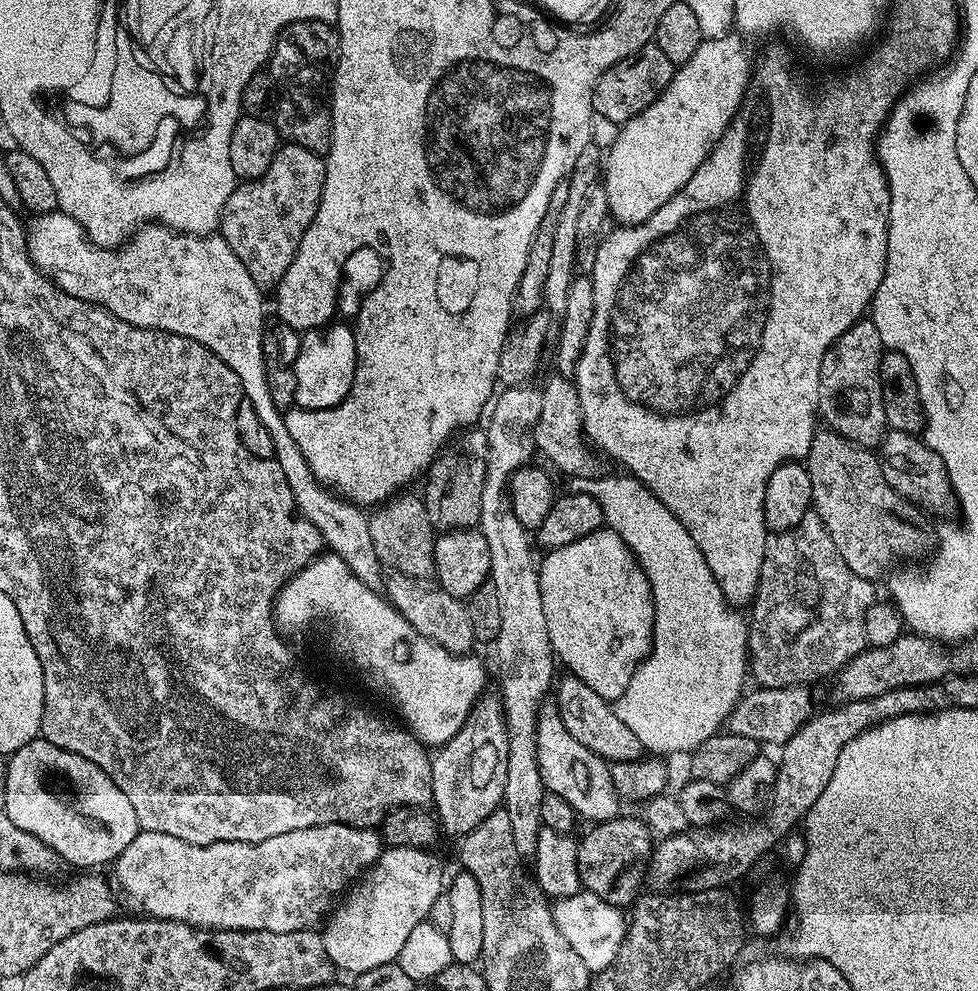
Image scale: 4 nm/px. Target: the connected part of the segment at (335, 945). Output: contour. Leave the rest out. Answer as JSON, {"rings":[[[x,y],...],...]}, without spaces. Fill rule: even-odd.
{"rings":[[[385,847],[376,863],[347,889],[343,899],[331,909],[322,928],[326,954],[330,954],[333,965],[339,971],[341,968],[344,972],[359,974],[366,970],[374,970],[374,966],[393,963],[397,959],[410,930],[428,920],[434,902],[438,902],[438,898],[445,891],[444,868],[434,853],[435,851],[426,848]]]}

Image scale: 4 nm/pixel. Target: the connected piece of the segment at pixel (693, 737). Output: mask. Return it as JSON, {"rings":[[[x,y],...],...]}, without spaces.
{"rings":[[[601,474],[595,478],[576,478],[570,488],[574,492],[590,494],[602,506],[602,514],[607,527],[613,528],[626,542],[626,546],[636,556],[640,569],[650,582],[654,598],[654,630],[652,631],[652,648],[648,656],[634,670],[626,694],[615,701],[614,707],[618,718],[635,734],[645,753],[655,754],[660,758],[676,756],[679,752],[695,752],[706,738],[717,735],[722,725],[732,715],[736,703],[745,691],[744,676],[750,672],[748,655],[749,621],[743,611],[737,610],[722,594],[702,550],[690,538],[686,526],[662,506],[662,502],[641,480],[635,480],[630,474],[607,476]]]}

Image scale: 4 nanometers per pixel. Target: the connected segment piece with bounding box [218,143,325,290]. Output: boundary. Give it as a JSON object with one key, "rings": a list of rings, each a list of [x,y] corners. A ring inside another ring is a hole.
{"rings":[[[285,143],[277,148],[274,162],[270,162],[270,170],[257,180],[246,180],[237,183],[234,194],[226,198],[226,206],[220,211],[219,235],[242,260],[250,277],[262,290],[275,290],[282,282],[290,262],[294,262],[294,254],[298,250],[298,242],[302,242],[302,234],[314,222],[314,214],[318,214],[318,206],[324,189],[325,157],[319,152],[311,152],[297,144]]]}

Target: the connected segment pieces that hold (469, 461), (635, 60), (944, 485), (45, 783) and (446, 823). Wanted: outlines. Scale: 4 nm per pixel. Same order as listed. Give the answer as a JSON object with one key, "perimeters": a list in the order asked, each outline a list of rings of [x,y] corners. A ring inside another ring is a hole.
{"perimeters":[[[[473,426],[461,431],[444,445],[432,460],[423,481],[422,499],[433,529],[476,528],[479,525],[487,465],[488,433],[483,427]]],[[[656,43],[642,46],[642,50],[630,54],[630,58],[622,58],[622,62],[610,66],[610,70],[598,78],[592,95],[593,113],[610,118],[610,122],[616,125],[626,123],[630,118],[642,114],[646,106],[650,106],[663,94],[666,86],[670,86],[673,71],[674,65],[670,58],[658,50]]],[[[885,431],[884,438],[878,445],[878,459],[886,482],[902,499],[915,504],[925,513],[933,512],[936,516],[944,516],[940,518],[951,517],[948,515],[957,511],[956,491],[952,489],[946,466],[942,458],[938,458],[938,454],[934,454],[934,450],[930,450],[930,446],[919,435]]],[[[43,738],[31,740],[26,746],[11,753],[2,810],[8,815],[10,822],[18,826],[18,830],[34,834],[34,838],[46,842],[50,850],[60,855],[65,865],[77,864],[80,870],[96,870],[100,868],[99,864],[111,865],[122,854],[122,850],[126,850],[126,846],[134,842],[136,833],[141,831],[134,806],[130,806],[130,798],[126,798],[126,794],[122,794],[122,790],[114,786],[114,782],[101,768]]],[[[485,694],[468,711],[462,730],[432,756],[432,802],[439,827],[455,838],[468,835],[482,818],[501,807],[508,765],[508,727],[499,695]]]]}

